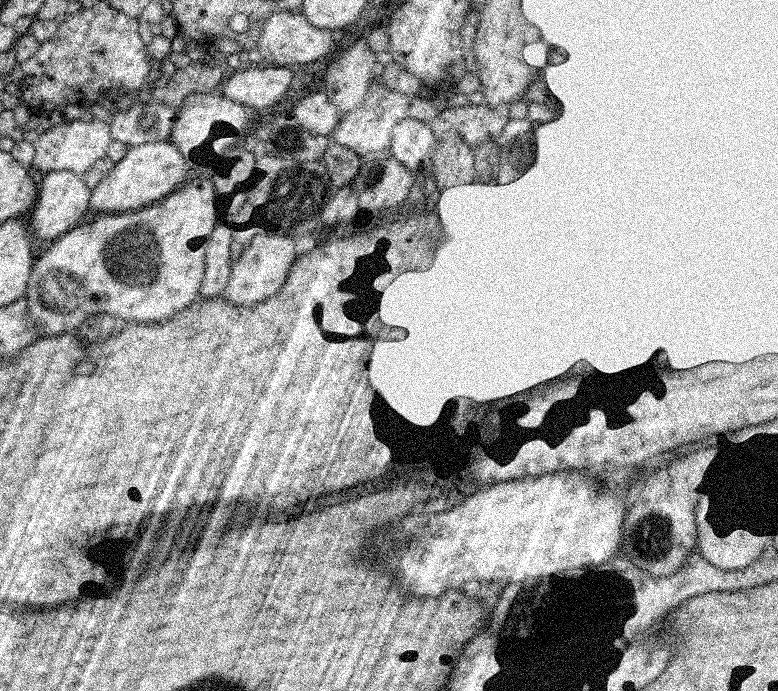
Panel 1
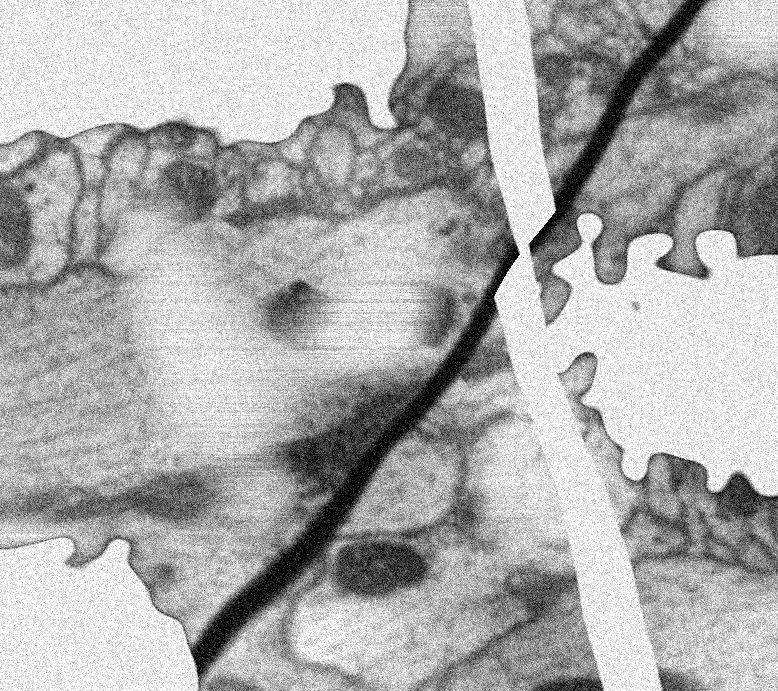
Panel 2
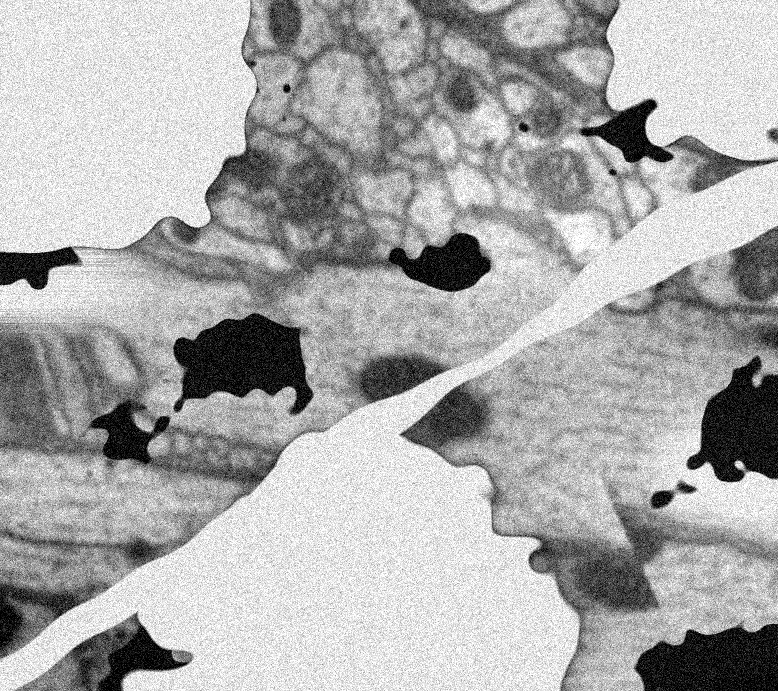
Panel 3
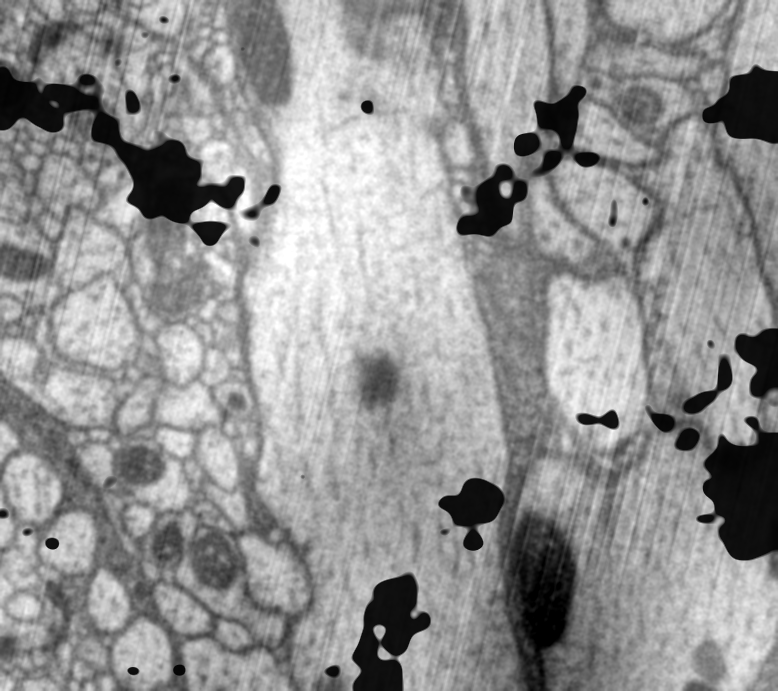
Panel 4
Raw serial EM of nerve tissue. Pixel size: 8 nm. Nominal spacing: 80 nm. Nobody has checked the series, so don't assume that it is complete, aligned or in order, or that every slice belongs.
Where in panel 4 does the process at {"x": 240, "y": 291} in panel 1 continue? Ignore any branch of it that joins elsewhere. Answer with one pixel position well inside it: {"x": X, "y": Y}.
{"x": 277, "y": 579}

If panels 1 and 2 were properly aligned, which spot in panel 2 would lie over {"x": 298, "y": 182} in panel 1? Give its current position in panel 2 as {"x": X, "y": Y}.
{"x": 184, "y": 179}

